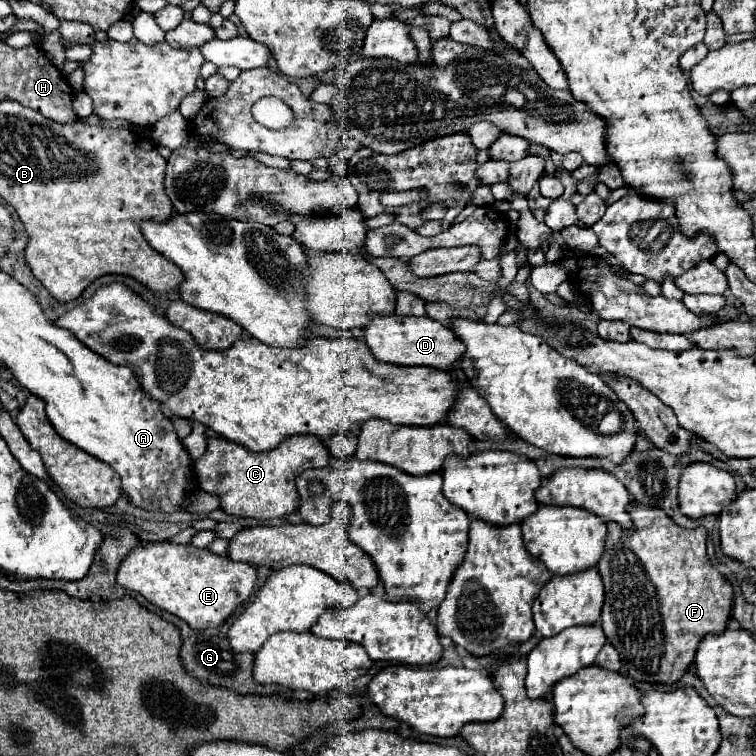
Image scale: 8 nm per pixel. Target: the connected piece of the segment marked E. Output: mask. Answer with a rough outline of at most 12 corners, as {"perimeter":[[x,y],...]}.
{"perimeter":[[140,544],[118,584],[194,630],[254,594],[248,562],[190,544]]}

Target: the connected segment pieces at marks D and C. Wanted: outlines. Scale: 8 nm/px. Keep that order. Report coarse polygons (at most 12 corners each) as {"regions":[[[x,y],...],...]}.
{"regions":[[[428,316],[372,318],[378,360],[448,370],[466,352]],[[314,436],[248,452],[208,438],[194,470],[226,514],[298,510],[298,474],[328,466]]]}

